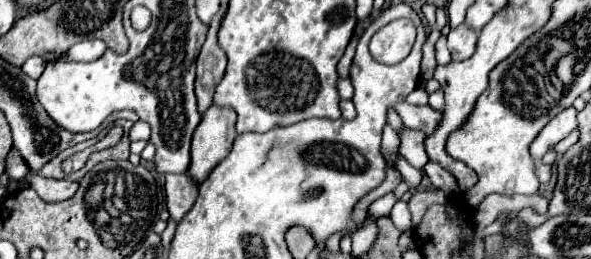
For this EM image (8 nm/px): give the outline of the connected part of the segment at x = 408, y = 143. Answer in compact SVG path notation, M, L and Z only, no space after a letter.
M390 109L388 112L387 123L399 133L399 137L401 137L399 153L403 155L403 159L407 159L407 163L413 165L415 169L423 171L425 163L429 161L429 159L427 159L427 153L425 153L425 145L423 145L426 135L417 129L405 127L401 118L393 109Z

